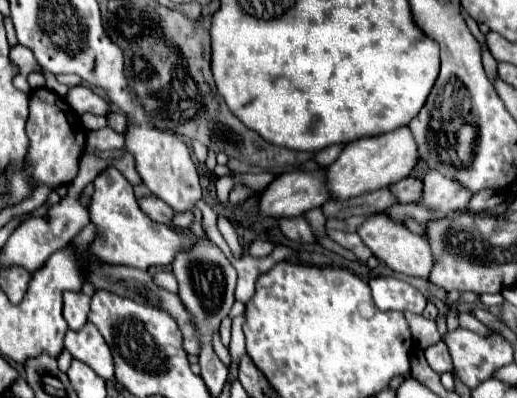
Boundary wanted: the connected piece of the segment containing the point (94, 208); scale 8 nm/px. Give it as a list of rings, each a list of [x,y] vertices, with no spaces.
[[[106,169],[94,179],[94,195],[92,203],[88,207],[90,219],[98,227],[98,237],[94,245],[90,247],[92,255],[106,263],[116,265],[128,265],[138,269],[150,269],[150,267],[168,267],[172,265],[174,257],[182,253],[182,249],[188,249],[192,245],[192,239],[176,235],[170,227],[162,223],[154,223],[148,219],[132,191],[132,185],[126,181],[126,177],[118,169]]]

